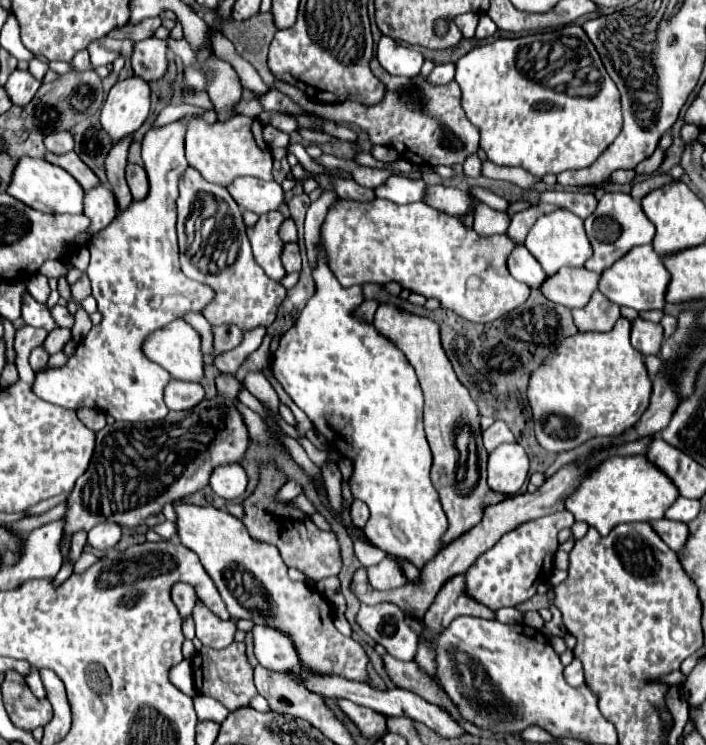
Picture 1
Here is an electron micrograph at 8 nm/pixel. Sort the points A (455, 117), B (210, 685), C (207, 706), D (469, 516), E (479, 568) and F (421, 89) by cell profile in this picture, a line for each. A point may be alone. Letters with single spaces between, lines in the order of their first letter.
A F
B
C
D
E

